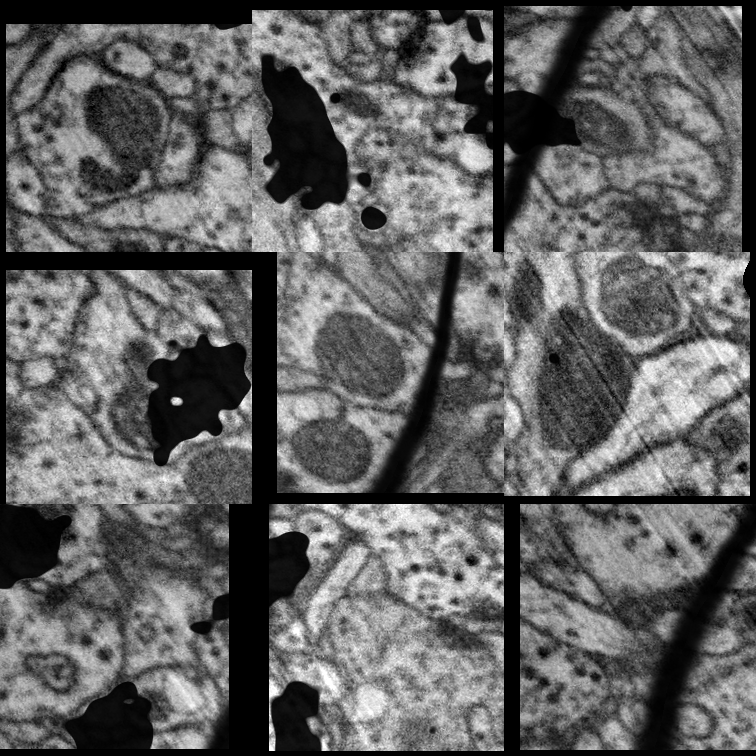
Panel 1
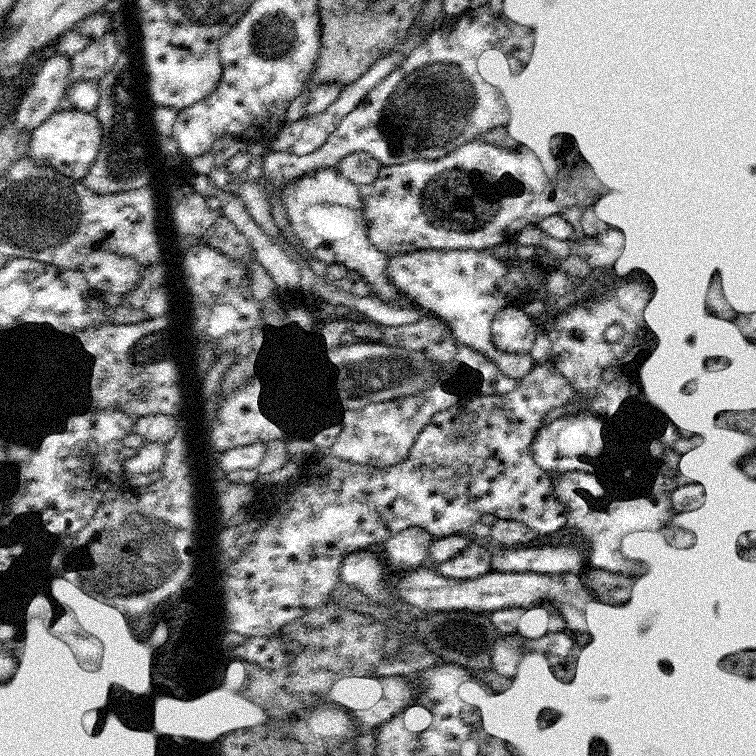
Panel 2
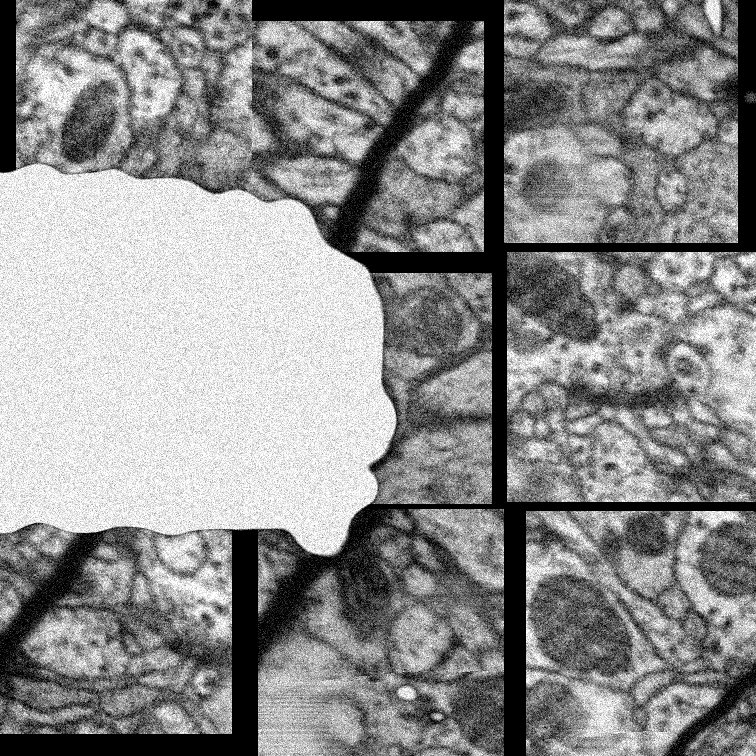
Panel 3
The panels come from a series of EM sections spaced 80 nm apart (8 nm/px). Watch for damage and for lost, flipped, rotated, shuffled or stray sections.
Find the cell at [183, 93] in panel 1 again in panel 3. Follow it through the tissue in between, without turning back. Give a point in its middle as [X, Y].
[188, 47]

